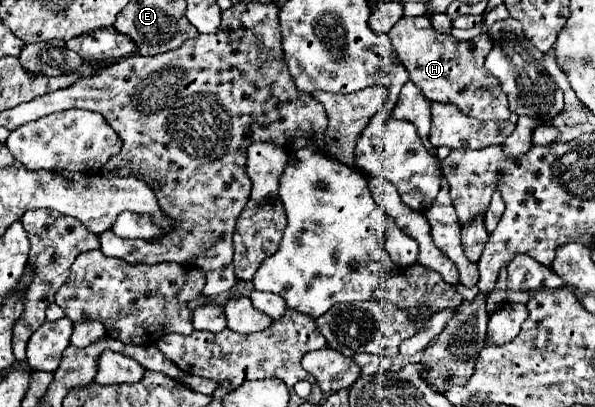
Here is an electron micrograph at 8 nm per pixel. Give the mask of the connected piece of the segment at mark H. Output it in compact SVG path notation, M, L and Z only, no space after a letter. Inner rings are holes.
M402 17L390 31L392 47L410 73L410 81L422 89L424 97L440 103L454 103L464 115L480 121L508 119L510 109L506 95L498 89L498 81L490 77L484 67L484 59L492 49L492 39L482 33L472 41L458 41L448 33L438 33L430 19L424 17Z

